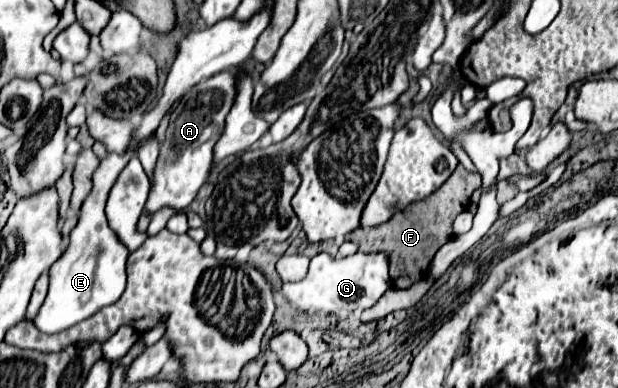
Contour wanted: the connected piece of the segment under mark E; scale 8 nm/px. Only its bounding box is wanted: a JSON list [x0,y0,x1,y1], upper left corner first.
[33,151,133,333]

